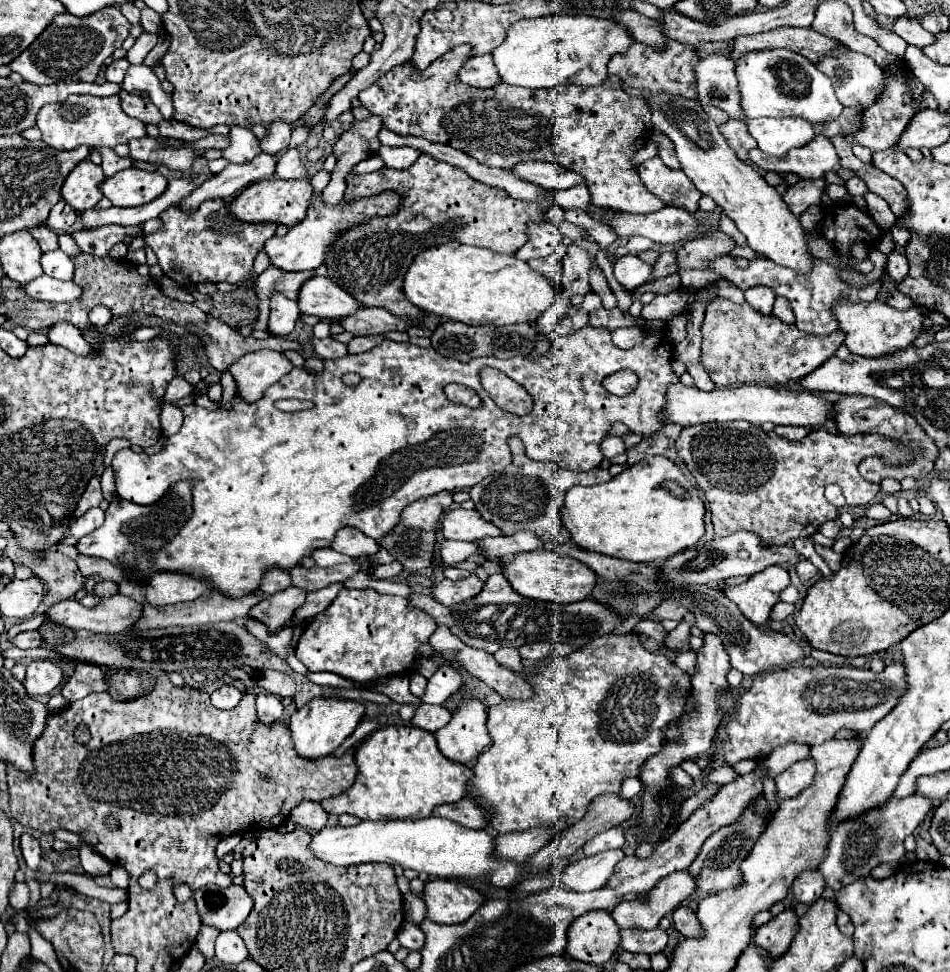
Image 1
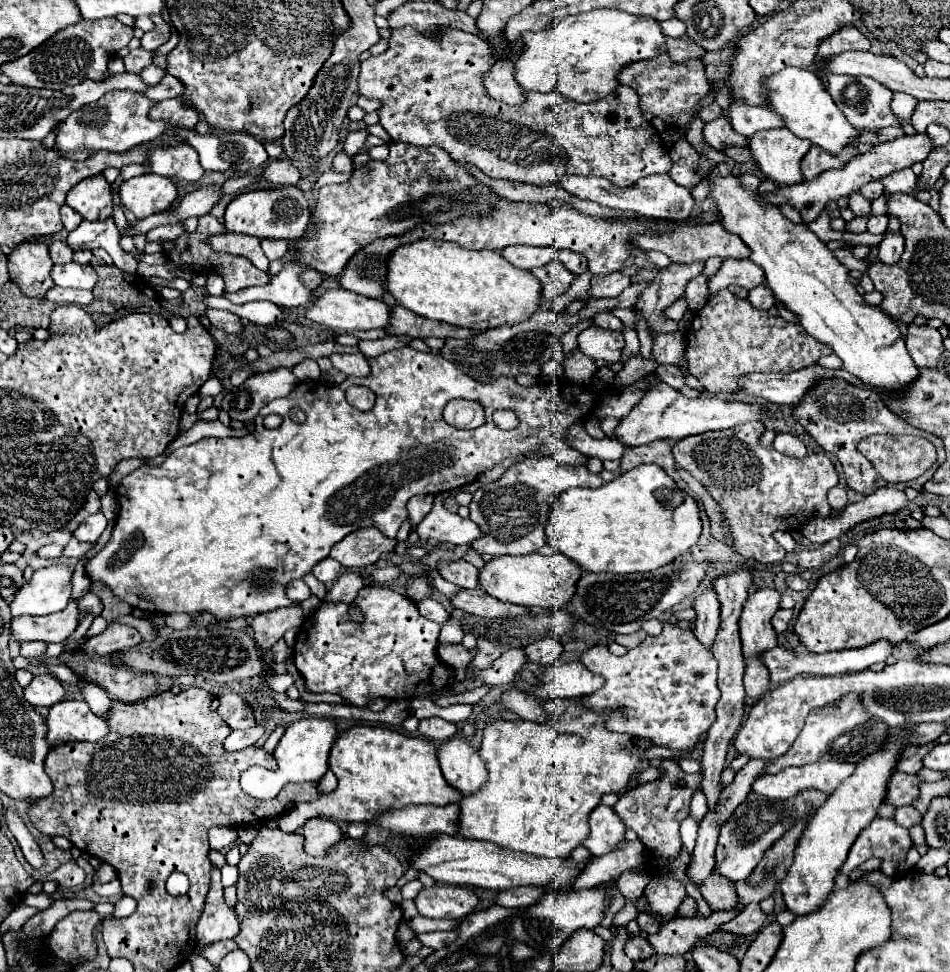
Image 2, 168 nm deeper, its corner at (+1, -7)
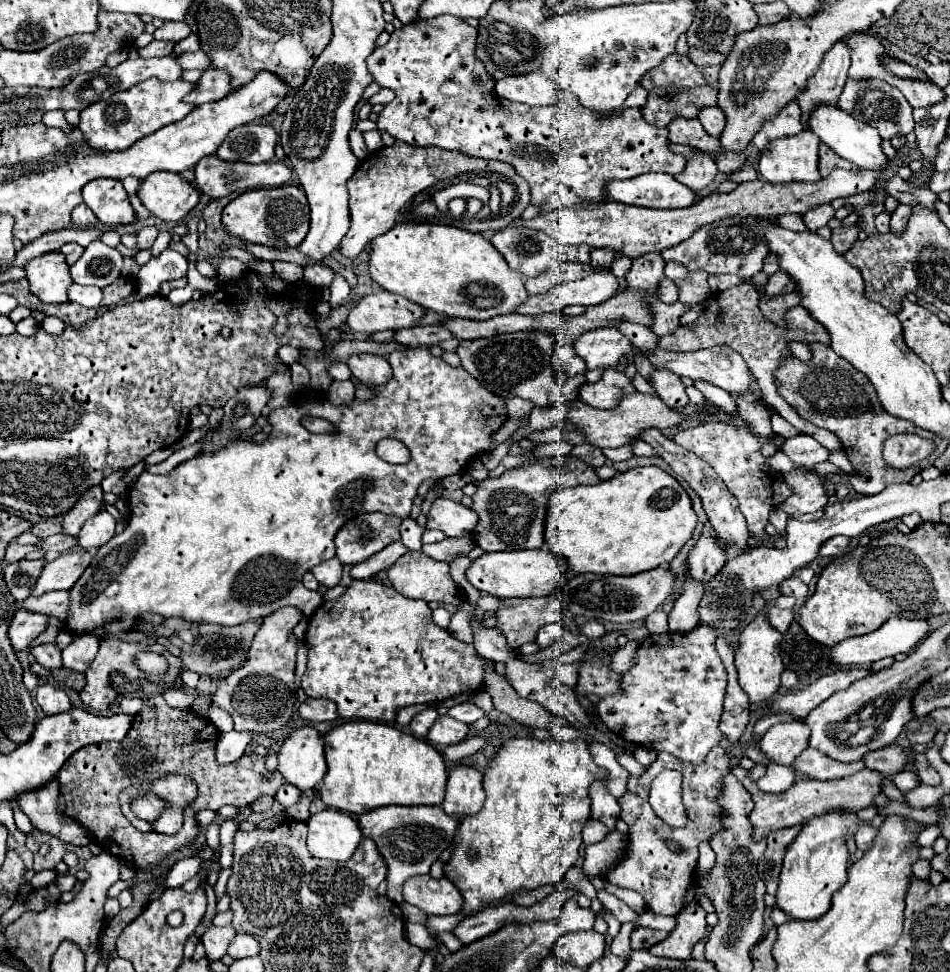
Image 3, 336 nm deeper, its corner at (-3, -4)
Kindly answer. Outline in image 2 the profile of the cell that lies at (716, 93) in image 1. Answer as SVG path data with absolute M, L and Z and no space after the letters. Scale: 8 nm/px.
M730 98L728 120L730 120L732 128L746 138L750 138L754 132L760 132L760 130L784 126L782 120L778 120L778 116L774 116L774 112L770 112L768 108L760 108L760 106L748 106L748 104L744 104L742 98L736 98L736 100Z

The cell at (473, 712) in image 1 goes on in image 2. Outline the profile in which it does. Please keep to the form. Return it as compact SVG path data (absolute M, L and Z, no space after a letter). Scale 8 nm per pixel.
M450 738L438 750L438 760L444 778L450 786L468 796L486 782L486 762L478 750L464 738Z

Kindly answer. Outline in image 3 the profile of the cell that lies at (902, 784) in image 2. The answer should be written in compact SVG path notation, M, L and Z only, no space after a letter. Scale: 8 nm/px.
M862 769L850 777L844 779L834 779L834 781L800 781L794 783L790 789L772 795L772 793L764 793L756 787L756 783L748 783L746 789L752 793L754 797L754 811L750 813L750 821L754 825L754 837L764 837L770 831L776 829L784 829L784 827L792 827L798 823L804 823L816 815L822 815L826 811L848 811L848 813L856 813L868 805L872 805L872 799L876 793L880 793L880 781L882 775Z

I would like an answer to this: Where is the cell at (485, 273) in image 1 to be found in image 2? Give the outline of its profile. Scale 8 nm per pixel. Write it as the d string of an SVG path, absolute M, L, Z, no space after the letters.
M422 240L402 246L390 258L388 292L418 316L482 332L528 320L540 308L542 284L534 274L512 266L498 252L474 252L454 242Z

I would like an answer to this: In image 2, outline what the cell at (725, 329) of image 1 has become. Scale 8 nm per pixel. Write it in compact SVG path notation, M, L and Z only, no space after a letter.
M728 290L712 296L702 310L696 312L690 332L686 334L686 358L690 362L690 372L702 386L712 394L734 394L740 390L738 378L752 372L794 372L808 368L818 362L818 358L832 354L832 348L814 340L800 324L786 324L780 316L772 318L768 312L758 312L748 300L740 300Z

